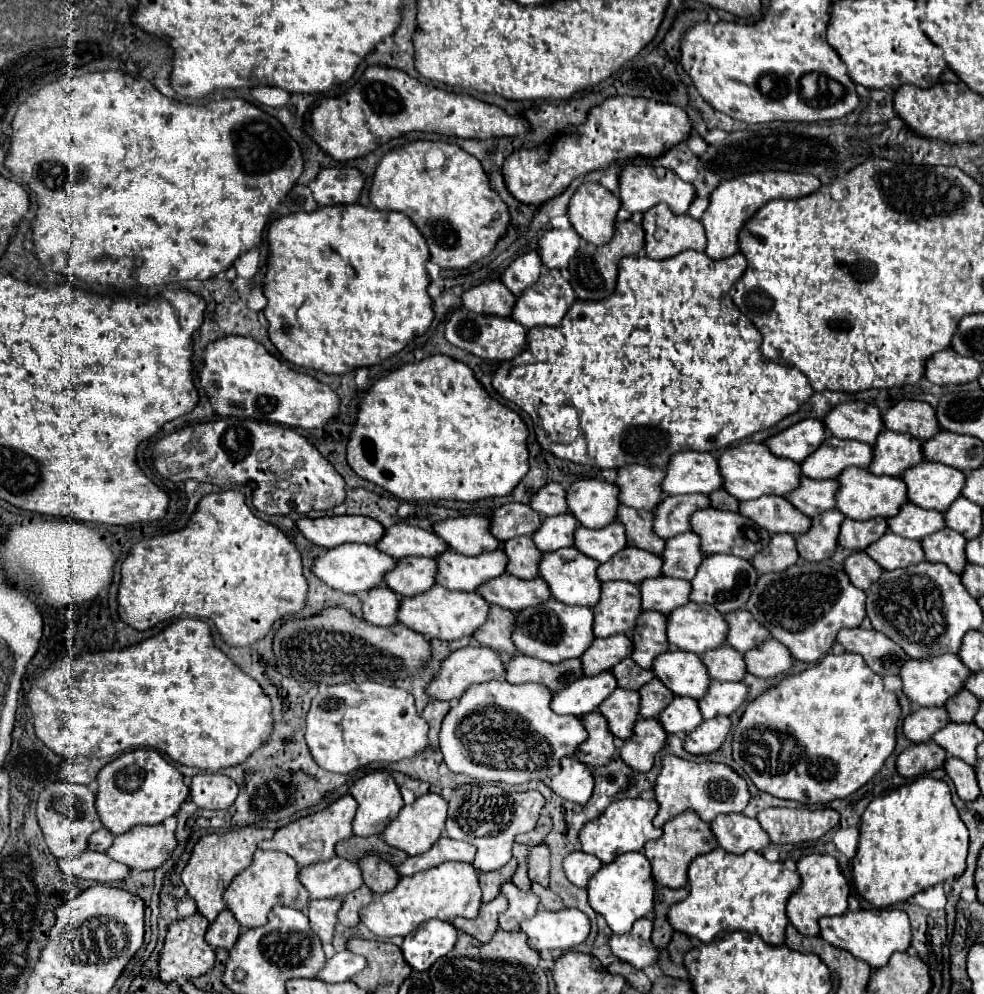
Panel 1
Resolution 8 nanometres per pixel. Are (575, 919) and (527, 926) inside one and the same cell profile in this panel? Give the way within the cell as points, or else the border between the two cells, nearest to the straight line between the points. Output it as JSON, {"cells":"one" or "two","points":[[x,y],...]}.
{"cells":"one","points":[[563,925]]}

